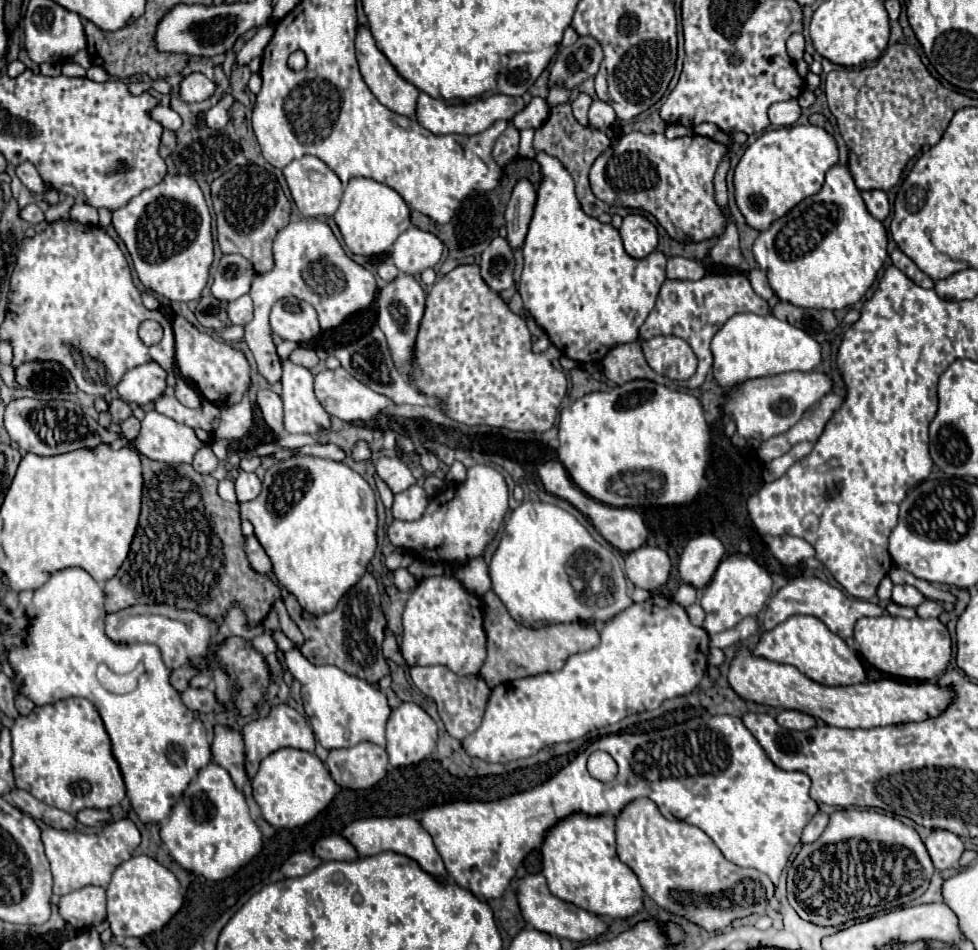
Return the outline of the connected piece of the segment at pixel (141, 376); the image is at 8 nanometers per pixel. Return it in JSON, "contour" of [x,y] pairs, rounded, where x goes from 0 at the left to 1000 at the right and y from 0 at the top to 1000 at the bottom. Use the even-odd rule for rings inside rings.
{"contour":[[[148,382],[128,393],[120,405],[120,414],[126,422],[146,428],[169,414],[169,397],[171,393],[161,382]]]}

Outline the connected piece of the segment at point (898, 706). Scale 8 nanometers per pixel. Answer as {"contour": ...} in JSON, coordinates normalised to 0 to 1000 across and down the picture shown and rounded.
{"contour":[[[758,683],[754,692],[745,700],[743,715],[754,732],[760,736],[799,744],[799,746],[813,746],[825,751],[846,763],[864,765],[864,767],[891,767],[891,765],[905,765],[905,763],[921,763],[934,759],[946,759],[960,755],[968,748],[979,736],[976,723],[964,723],[958,717],[946,719],[925,719],[915,715],[899,715],[887,717],[868,723],[848,723],[829,717],[817,704],[809,700],[799,700],[792,696],[784,696],[778,692],[770,692],[766,685]]]}

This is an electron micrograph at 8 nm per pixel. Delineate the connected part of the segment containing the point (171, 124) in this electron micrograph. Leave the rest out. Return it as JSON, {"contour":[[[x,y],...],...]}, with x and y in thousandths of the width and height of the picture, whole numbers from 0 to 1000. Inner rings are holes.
{"contour":[[[165,111],[163,113],[156,113],[152,117],[152,123],[158,125],[165,134],[175,136],[175,138],[181,138],[185,134],[185,123],[177,115],[173,115],[173,113],[165,113]]]}

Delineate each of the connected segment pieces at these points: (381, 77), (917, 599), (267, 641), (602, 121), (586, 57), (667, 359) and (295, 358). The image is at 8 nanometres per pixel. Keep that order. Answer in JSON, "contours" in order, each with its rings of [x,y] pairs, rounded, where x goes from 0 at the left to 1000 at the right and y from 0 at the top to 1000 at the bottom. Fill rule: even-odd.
{"contours":[[[[371,28],[371,31],[365,33],[363,47],[365,47],[365,64],[367,64],[369,79],[371,79],[373,87],[377,89],[379,98],[385,102],[385,106],[388,106],[390,111],[394,111],[398,117],[406,119],[406,121],[414,121],[414,123],[418,123],[418,125],[424,125],[428,94],[426,94],[424,89],[416,87],[416,85],[404,75],[404,71],[396,64],[396,60],[385,52],[383,41],[379,39],[379,35],[377,35],[375,28]]],[[[915,616],[913,618],[913,633],[917,637],[927,637],[927,639],[938,639],[940,635],[946,633],[946,628],[931,616]]],[[[273,662],[269,668],[261,671],[257,677],[261,677],[261,683],[263,683],[263,685],[269,685],[271,689],[275,689],[275,687],[283,687],[281,664],[277,664],[277,662]]],[[[612,104],[604,108],[604,115],[602,115],[602,132],[604,134],[617,138],[617,136],[625,134],[629,129],[629,125],[631,125],[631,121],[623,108],[612,106]]],[[[592,39],[584,49],[574,49],[565,71],[561,73],[559,92],[578,92],[588,94],[606,81],[617,62],[612,45],[604,39]]],[[[688,353],[673,354],[656,362],[663,384],[688,400],[701,400],[711,393],[713,378],[707,365]],[[680,384],[680,386],[674,386]]],[[[304,365],[298,376],[296,376],[298,382],[302,384],[308,384],[308,386],[314,386],[314,388],[320,388],[322,384],[326,384],[326,376],[320,367],[312,367],[312,365]]]]}

